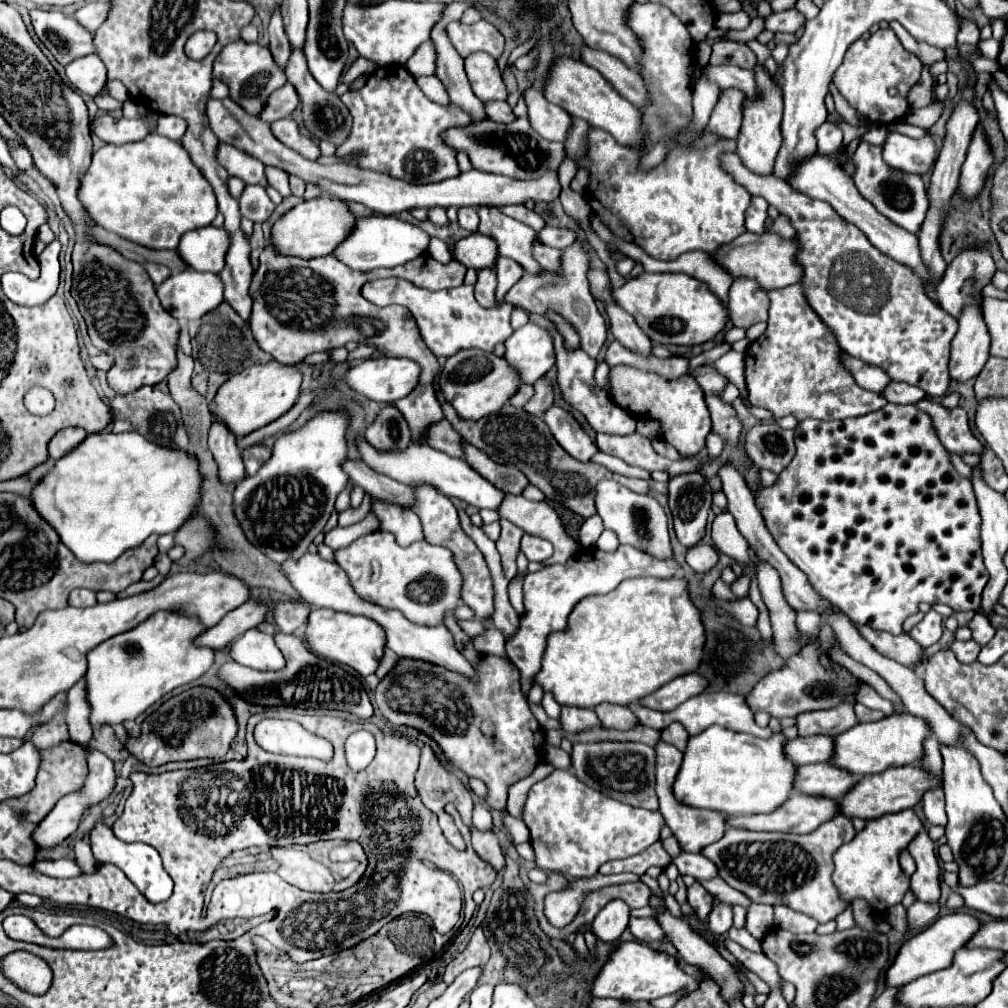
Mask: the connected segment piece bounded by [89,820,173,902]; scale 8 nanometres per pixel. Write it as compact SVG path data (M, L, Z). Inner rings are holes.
M98 820L89 834L91 850L93 850L93 856L97 858L97 862L109 862L109 864L115 864L119 866L125 876L139 888L139 892L149 900L149 902L165 902L171 892L173 892L173 880L171 876L161 868L161 858L159 858L159 852L153 848L153 846L147 846L147 844L127 844L127 842L121 842L119 838L115 838L115 834L111 832L111 828L107 828L107 825L102 820Z

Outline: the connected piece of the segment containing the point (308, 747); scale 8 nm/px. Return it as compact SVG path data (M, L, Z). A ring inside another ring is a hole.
M266 718L256 725L254 738L258 745L271 753L331 760L331 744L313 736L293 720Z

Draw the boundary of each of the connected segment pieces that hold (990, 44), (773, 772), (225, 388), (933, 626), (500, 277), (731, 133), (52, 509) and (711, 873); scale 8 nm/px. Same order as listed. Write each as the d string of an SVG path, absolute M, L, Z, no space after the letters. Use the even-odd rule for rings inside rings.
M994 38L982 40L978 44L978 51L991 60L996 60L1001 50L1001 43Z
M709 726L705 732L689 738L685 758L679 770L679 776L675 780L673 792L675 798L683 804L691 804L695 808L715 808L719 812L733 814L761 814L761 812L773 812L777 810L789 794L795 790L795 776L797 766L785 756L785 734L773 734L771 738L755 738L751 734L733 732L721 726Z
M269 360L267 364L255 364L235 376L231 376L231 380L227 380L219 388L219 392L211 404L213 406L211 412L219 420L223 420L237 438L241 438L241 436L277 420L279 416L283 416L297 402L301 380L303 380L303 376L301 376L301 370L297 364L287 366L277 360Z
M929 610L925 614L925 618L909 632L909 636L913 640L917 640L923 648L935 644L943 634L943 616L935 610Z
M499 258L497 260L497 290L495 290L495 300L503 302L503 296L507 294L507 290L519 282L519 278L523 276L523 268L519 268L519 264L507 260L507 258Z
M735 88L723 90L709 120L709 126L707 126L709 132L735 140L743 122L743 102L745 102L743 92Z
M97 432L57 460L55 468L31 492L31 500L81 562L113 562L151 534L175 534L199 510L201 484L203 476L199 476L199 460L193 452L151 444L137 432Z
M681 852L671 862L679 868L679 874L689 874L689 876L693 876L697 880L711 880L711 878L717 876L715 864L711 864L711 860L707 860L703 854Z

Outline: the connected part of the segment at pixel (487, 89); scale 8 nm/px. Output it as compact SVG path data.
M473 52L465 58L465 72L471 82L471 88L479 100L505 100L507 90L501 78L497 62L485 52Z

